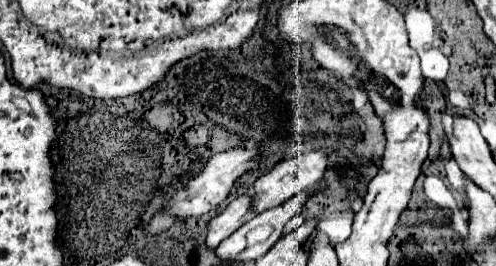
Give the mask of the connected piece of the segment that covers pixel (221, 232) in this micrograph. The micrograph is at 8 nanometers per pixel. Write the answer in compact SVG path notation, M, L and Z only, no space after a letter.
M242 194L236 200L232 200L222 214L210 220L208 236L206 236L206 242L210 244L210 248L218 248L218 244L224 238L234 234L246 222L246 216L252 212L252 202L254 198L250 194Z

